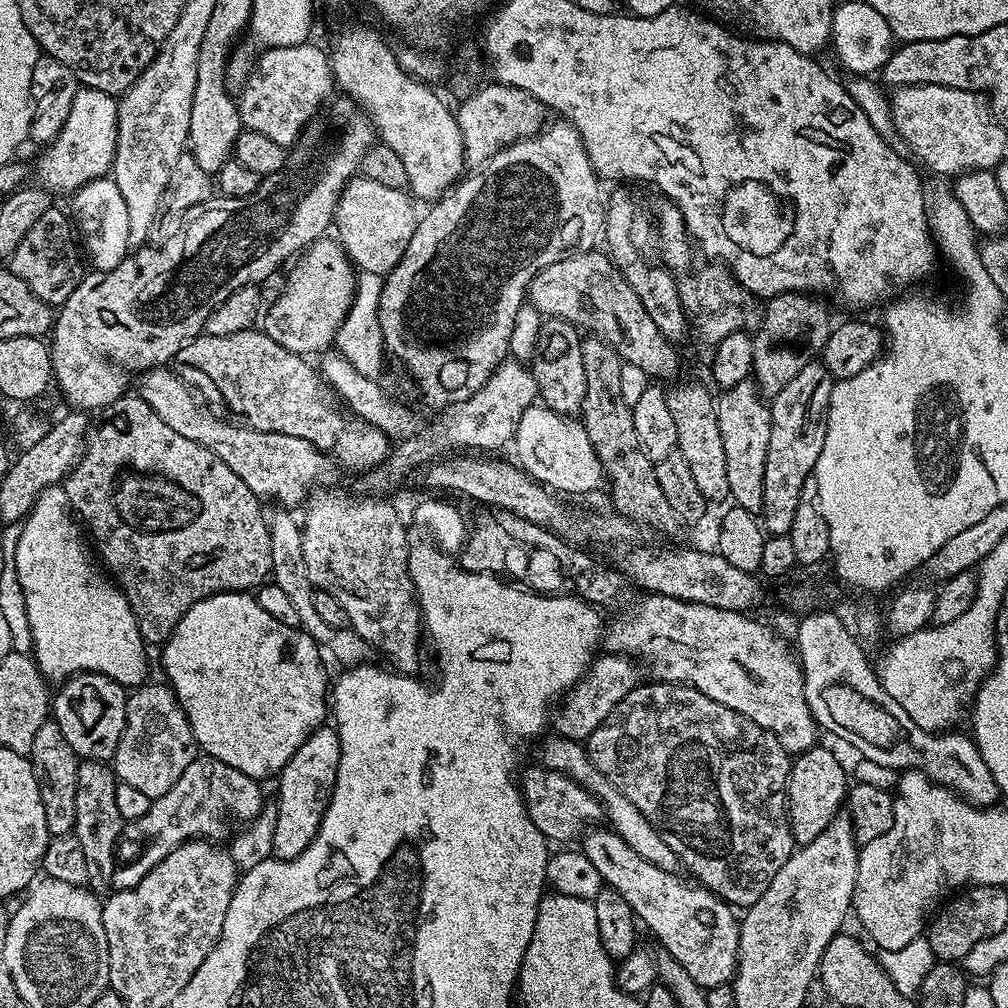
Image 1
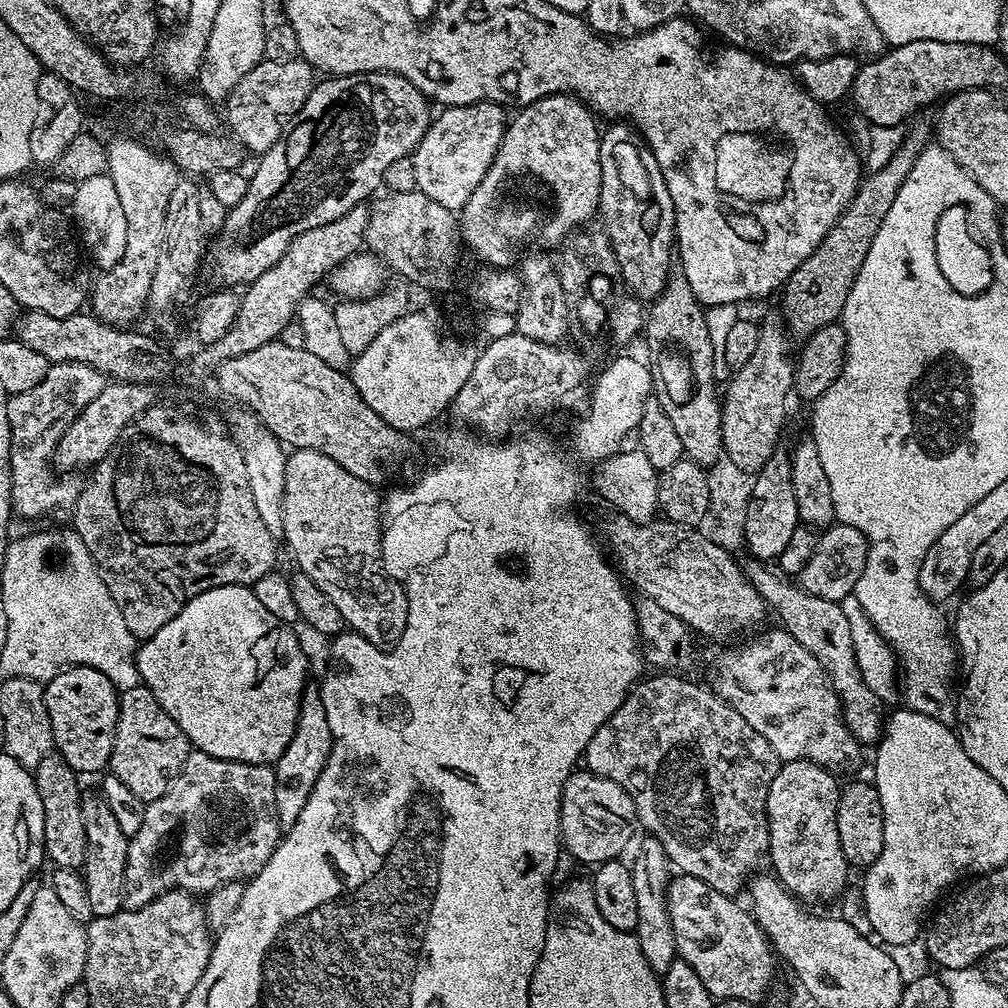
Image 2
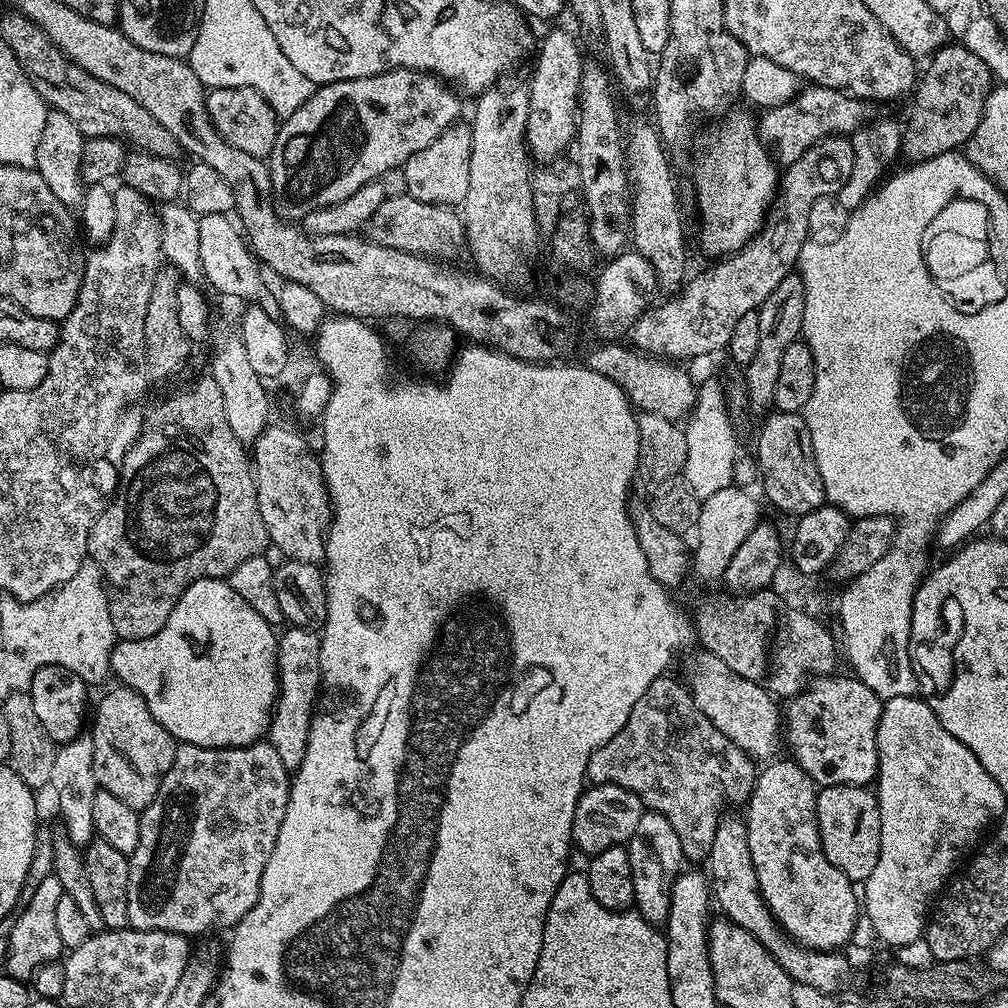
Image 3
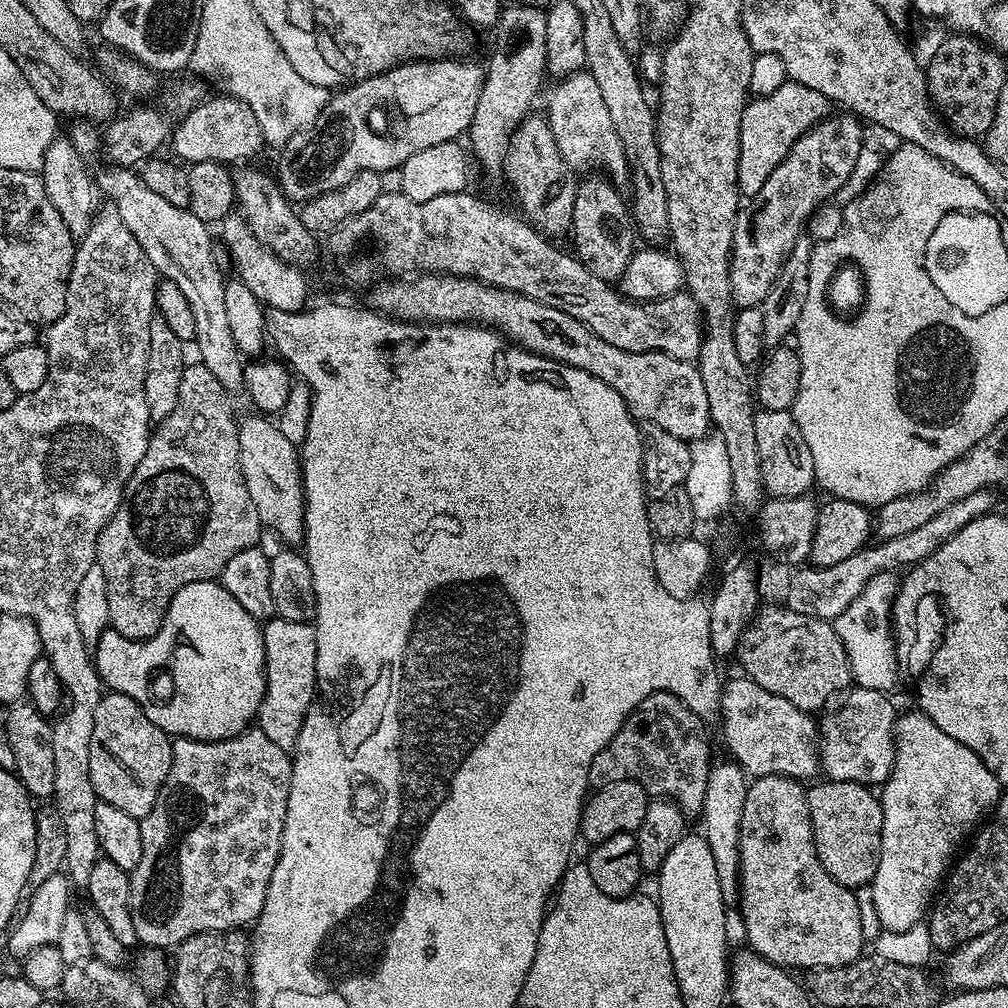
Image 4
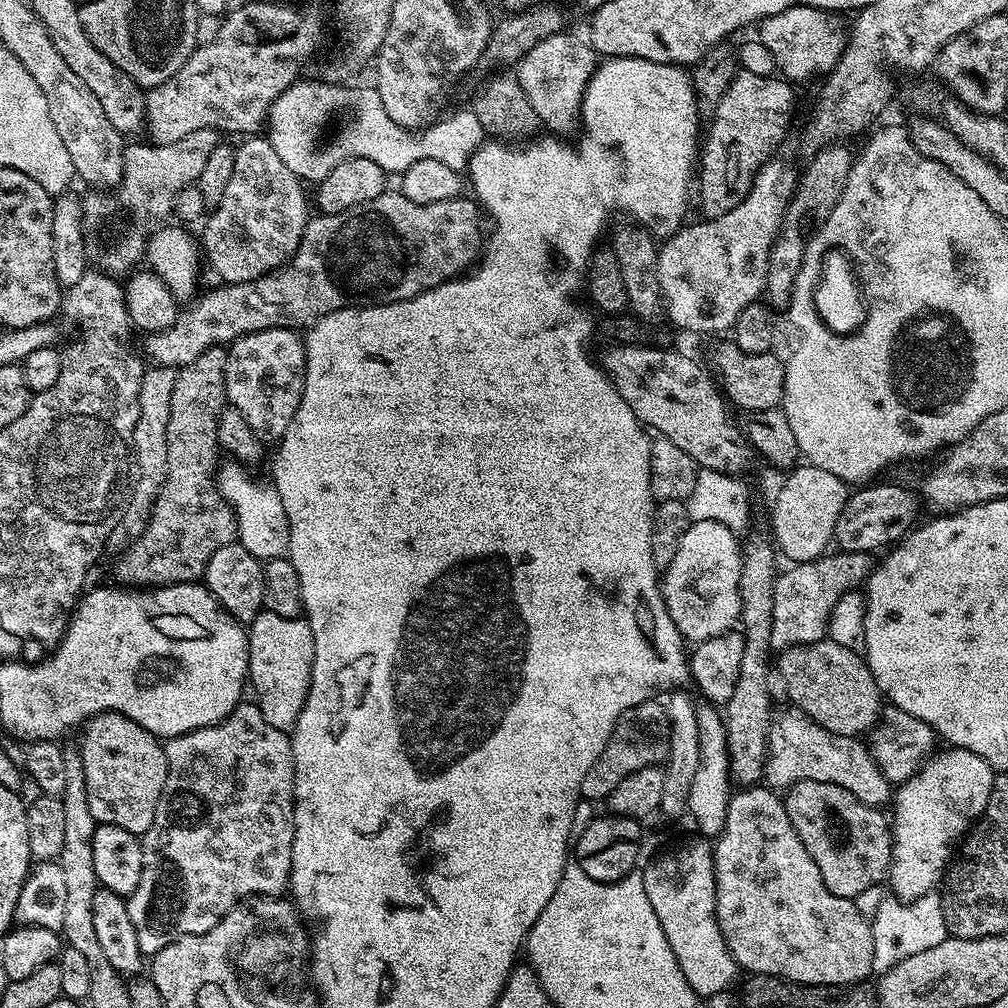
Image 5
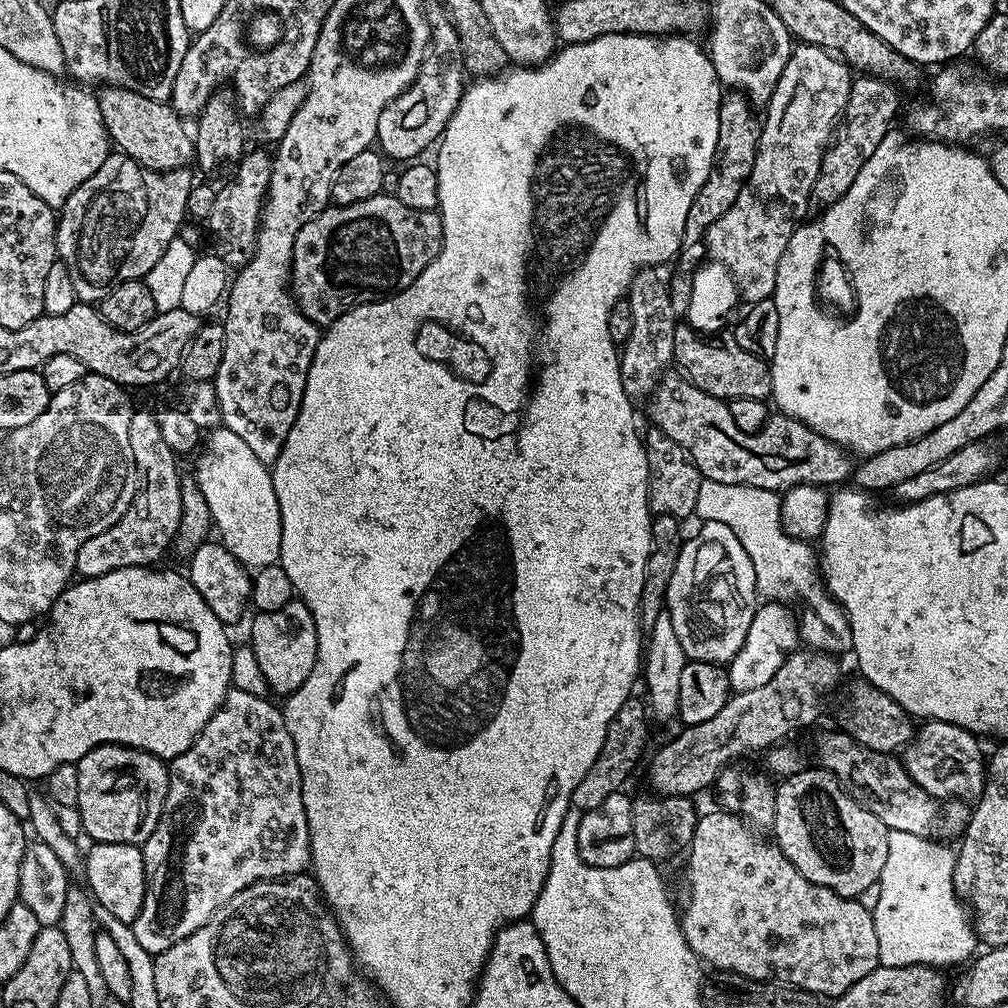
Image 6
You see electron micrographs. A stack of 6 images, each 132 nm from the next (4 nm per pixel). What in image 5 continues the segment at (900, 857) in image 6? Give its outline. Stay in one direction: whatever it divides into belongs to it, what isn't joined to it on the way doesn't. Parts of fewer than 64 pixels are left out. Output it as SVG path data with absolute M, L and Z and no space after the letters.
M875 884L867 890L862 890L862 894L854 898L858 911L863 916L871 918L874 938L872 971L876 974L888 972L894 966L898 966L902 958L910 958L910 954L918 954L921 950L930 950L930 946L938 946L938 942L949 939L944 917L944 901L935 891L909 901L895 898L884 900L884 892L886 896L884 884Z

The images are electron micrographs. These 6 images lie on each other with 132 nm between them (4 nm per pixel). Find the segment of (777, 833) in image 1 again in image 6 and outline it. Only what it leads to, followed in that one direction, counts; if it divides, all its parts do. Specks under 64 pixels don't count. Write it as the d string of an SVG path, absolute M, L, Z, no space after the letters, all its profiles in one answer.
M629 698L622 702L622 707L618 709L618 714L610 722L606 730L606 742L602 742L602 750L598 758L594 758L594 766L586 770L586 778L574 786L572 795L572 807L578 809L582 814L594 810L594 806L599 806L605 798L610 798L610 794L621 791L625 787L628 775L636 768L636 763L640 760L640 755L644 752L644 747L648 744L648 720L649 713L646 711L646 704L643 699Z

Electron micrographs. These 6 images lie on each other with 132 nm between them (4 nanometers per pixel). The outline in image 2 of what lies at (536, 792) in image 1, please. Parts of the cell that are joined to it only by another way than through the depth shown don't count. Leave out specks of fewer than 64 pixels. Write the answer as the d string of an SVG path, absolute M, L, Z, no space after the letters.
M587 770L573 771L564 783L560 802L560 843L563 851L584 864L599 866L623 857L632 835L638 832L634 802L618 782Z

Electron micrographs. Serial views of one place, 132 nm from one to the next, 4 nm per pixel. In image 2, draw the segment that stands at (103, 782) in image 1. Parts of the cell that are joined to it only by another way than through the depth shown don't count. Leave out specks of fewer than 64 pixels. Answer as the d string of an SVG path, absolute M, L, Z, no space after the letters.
M99 792L81 795L82 826L86 826L86 858L82 875L86 882L86 894L90 897L93 917L118 914L124 908L124 875L126 854L130 837L122 834L110 805Z

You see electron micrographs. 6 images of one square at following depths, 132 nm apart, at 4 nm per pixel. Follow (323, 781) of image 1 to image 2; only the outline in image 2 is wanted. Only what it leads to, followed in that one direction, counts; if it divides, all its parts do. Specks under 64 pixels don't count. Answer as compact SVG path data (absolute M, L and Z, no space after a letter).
M309 682L304 685L304 693L300 699L300 713L294 738L290 738L290 746L282 750L282 758L278 758L274 765L274 806L278 806L281 829L290 829L298 822L298 814L302 814L306 806L306 798L310 798L314 782L318 782L318 774L326 766L326 758L330 758L332 742L330 718L326 718L326 706L322 706L320 685Z

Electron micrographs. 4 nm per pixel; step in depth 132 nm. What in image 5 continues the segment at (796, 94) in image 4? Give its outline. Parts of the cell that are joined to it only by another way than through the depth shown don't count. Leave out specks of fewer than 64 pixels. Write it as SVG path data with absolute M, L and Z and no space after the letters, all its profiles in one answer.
M740 70L715 101L712 125L707 125L698 156L700 208L705 217L726 214L752 189L752 179L775 153L772 151L788 130L788 119L792 116L791 87L779 75L763 76Z

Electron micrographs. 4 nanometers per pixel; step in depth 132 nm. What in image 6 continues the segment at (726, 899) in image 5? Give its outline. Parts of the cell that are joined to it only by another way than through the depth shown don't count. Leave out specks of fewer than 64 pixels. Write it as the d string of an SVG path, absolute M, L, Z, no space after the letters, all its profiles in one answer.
M715 811L708 812L705 816L703 813L697 819L694 838L686 849L688 869L684 872L684 880L688 883L688 901L684 904L684 912L682 908L678 917L680 929L684 932L684 938L693 954L700 957L705 965L713 964L711 966L713 969L742 974L746 978L754 978L755 980L771 980L777 984L791 984L793 988L801 988L821 998L840 996L846 990L850 990L850 986L854 986L854 982L866 978L866 974L881 967L878 958L878 934L874 931L874 918L871 912L866 910L866 906L860 904L859 899L839 896L834 894L834 890L826 890L826 886L811 884L806 878L802 878L802 874L798 874L794 862L790 862L790 858L786 858L786 854L782 854L782 850L776 843L768 841L767 844L762 837L755 836L755 834L760 834L753 831L745 821L735 816L733 812Z

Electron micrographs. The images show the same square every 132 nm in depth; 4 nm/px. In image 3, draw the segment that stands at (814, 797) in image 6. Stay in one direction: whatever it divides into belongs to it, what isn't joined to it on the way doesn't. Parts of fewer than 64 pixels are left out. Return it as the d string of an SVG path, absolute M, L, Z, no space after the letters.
M863 784L821 787L816 793L816 817L826 858L830 858L830 862L838 866L838 870L842 870L842 874L846 874L848 880L868 880L870 874L874 874L874 866L878 866L882 842L880 802L875 791Z

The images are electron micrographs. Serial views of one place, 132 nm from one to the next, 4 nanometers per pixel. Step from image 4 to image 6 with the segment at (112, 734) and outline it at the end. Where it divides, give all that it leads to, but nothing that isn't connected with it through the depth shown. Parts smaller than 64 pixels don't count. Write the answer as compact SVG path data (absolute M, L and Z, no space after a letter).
M103 744L90 754L86 754L76 764L78 770L78 802L76 809L81 814L83 835L89 841L122 842L123 844L144 845L154 834L154 826L158 826L158 818L162 814L162 806L168 793L168 764L154 754L143 752L137 748L123 748L121 744Z

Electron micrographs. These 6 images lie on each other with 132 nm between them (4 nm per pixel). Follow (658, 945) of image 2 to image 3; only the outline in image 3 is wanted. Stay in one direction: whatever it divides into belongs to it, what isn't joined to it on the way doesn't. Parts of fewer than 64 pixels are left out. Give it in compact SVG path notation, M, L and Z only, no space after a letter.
M641 811L638 827L634 829L626 847L630 854L630 870L634 874L635 911L654 925L667 925L672 883L681 871L680 863L685 863L686 860L682 842L678 834L674 834L674 826L670 826L670 822L662 814Z

